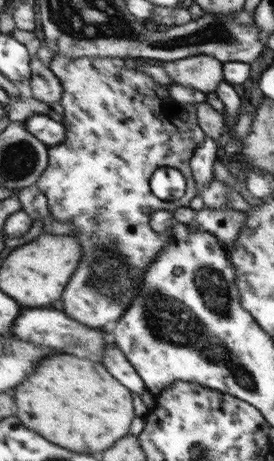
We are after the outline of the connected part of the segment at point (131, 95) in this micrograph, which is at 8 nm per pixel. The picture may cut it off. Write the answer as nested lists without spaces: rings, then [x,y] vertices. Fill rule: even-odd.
[[[56,56],[49,64],[63,83],[63,98],[59,110],[64,115],[62,123],[67,127],[66,142],[49,148],[49,164],[36,185],[47,195],[51,213],[60,221],[72,219],[76,223],[76,237],[86,247],[86,259],[78,267],[78,275],[66,287],[64,311],[88,327],[101,329],[117,323],[133,302],[137,287],[145,274],[145,267],[157,258],[157,253],[171,242],[172,235],[154,232],[148,221],[158,209],[173,215],[177,207],[188,207],[190,199],[197,195],[189,159],[193,150],[206,137],[198,127],[193,103],[178,103],[170,98],[166,86],[154,82],[146,74],[127,69],[125,58],[112,56],[82,56],[70,59]],[[159,167],[173,167],[185,181],[185,192],[174,201],[158,199],[149,188],[149,177]]]

